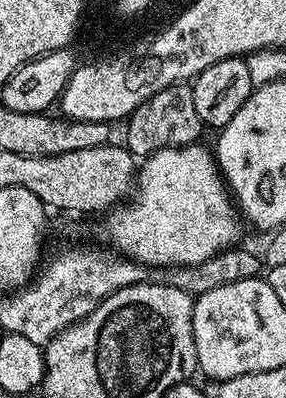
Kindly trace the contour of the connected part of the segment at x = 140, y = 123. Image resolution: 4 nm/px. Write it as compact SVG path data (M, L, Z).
M190 83L172 84L143 102L126 119L126 148L137 158L144 158L163 148L181 147L196 143L205 127L196 113L194 92Z

